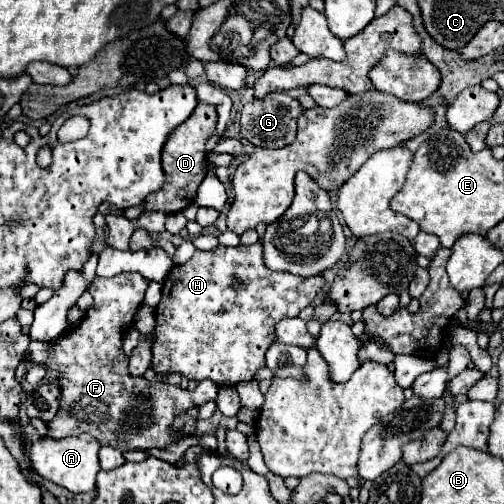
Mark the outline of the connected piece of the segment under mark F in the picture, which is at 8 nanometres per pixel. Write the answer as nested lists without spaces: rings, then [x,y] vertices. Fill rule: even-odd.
[[[124,274],[122,280],[120,276],[96,278],[90,286],[94,304],[86,310],[84,320],[74,330],[56,340],[30,342],[26,354],[30,354],[34,362],[44,362],[60,374],[60,410],[48,424],[48,438],[78,436],[86,432],[102,446],[112,446],[122,454],[166,448],[180,440],[180,432],[172,432],[174,418],[196,404],[196,394],[198,402],[206,402],[206,398],[202,398],[206,394],[200,394],[198,388],[190,392],[176,384],[150,382],[144,376],[132,376],[128,372],[128,356],[122,350],[122,336],[132,328],[148,284],[150,280],[140,274]]]

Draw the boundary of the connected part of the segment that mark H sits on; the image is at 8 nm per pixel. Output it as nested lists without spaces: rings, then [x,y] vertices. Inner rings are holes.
[[[256,242],[252,246],[234,246],[234,248],[226,248],[226,246],[218,246],[216,250],[210,250],[210,252],[196,252],[186,264],[182,266],[174,266],[172,272],[168,274],[168,278],[164,280],[162,284],[162,300],[156,308],[156,342],[152,346],[152,366],[158,374],[168,374],[168,372],[178,372],[182,376],[186,376],[188,380],[204,380],[204,378],[210,378],[214,380],[218,386],[236,386],[240,382],[248,382],[254,378],[254,374],[266,366],[266,350],[276,342],[276,334],[274,334],[274,326],[276,322],[280,322],[282,318],[292,318],[292,316],[298,316],[300,310],[304,310],[306,306],[312,304],[312,300],[316,298],[316,294],[326,286],[326,280],[324,276],[310,276],[310,278],[302,278],[302,276],[296,276],[296,274],[290,274],[290,272],[274,272],[270,270],[266,264],[264,264],[264,248],[262,248],[262,242]],[[238,276],[242,280],[242,288],[234,290],[232,288],[232,278]]]

